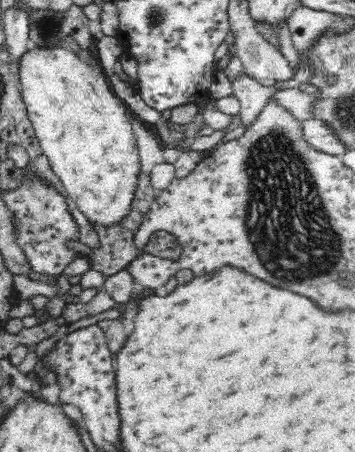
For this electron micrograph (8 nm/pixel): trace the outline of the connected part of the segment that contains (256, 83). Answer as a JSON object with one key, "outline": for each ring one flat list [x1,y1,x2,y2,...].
{"outline":[[242,71,232,81,233,96,240,100,240,121,248,125,262,111,266,102,279,91,276,86,264,86,259,80]]}

